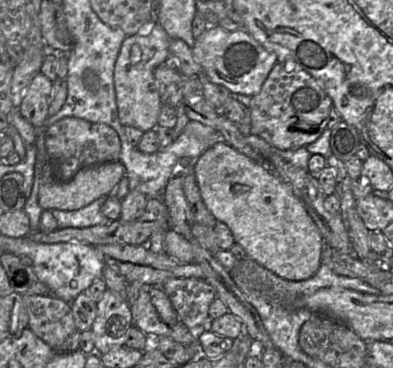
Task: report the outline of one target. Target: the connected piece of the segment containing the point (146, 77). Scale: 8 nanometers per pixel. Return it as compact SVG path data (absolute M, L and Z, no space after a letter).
M155 22L135 35L127 36L120 48L114 69L114 84L118 115L123 126L132 126L143 132L155 130L162 107L155 70L169 56L171 38Z

